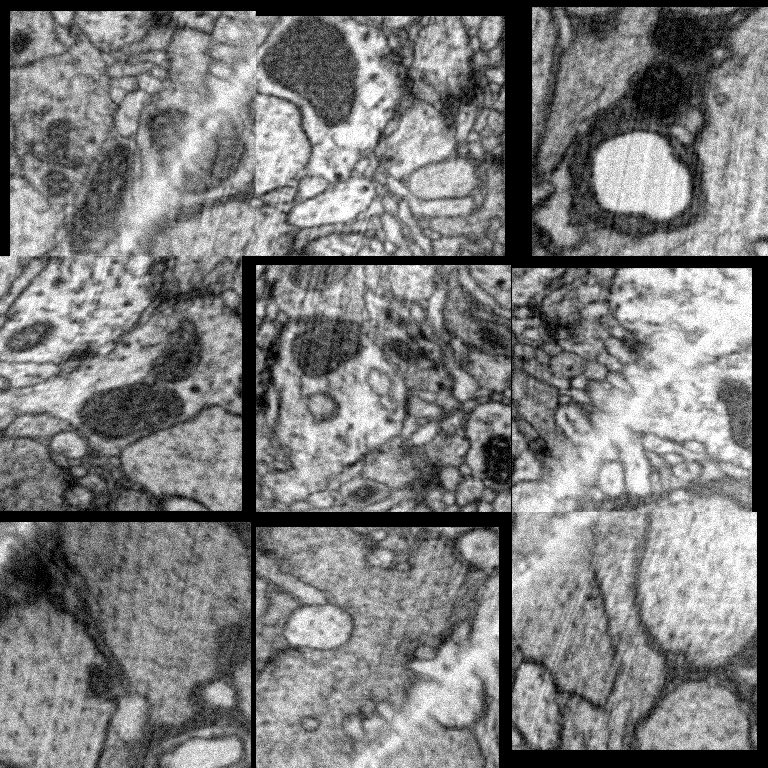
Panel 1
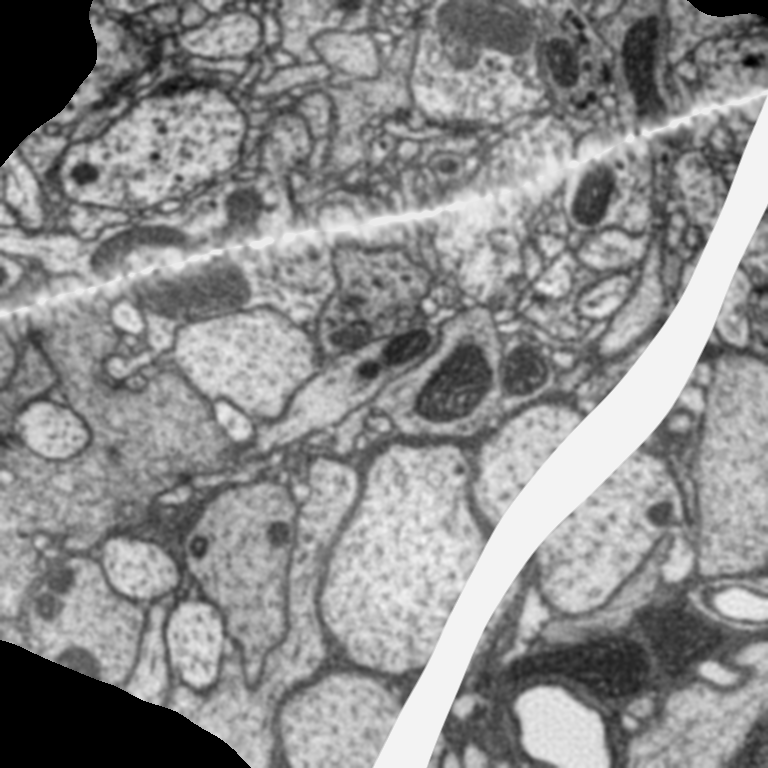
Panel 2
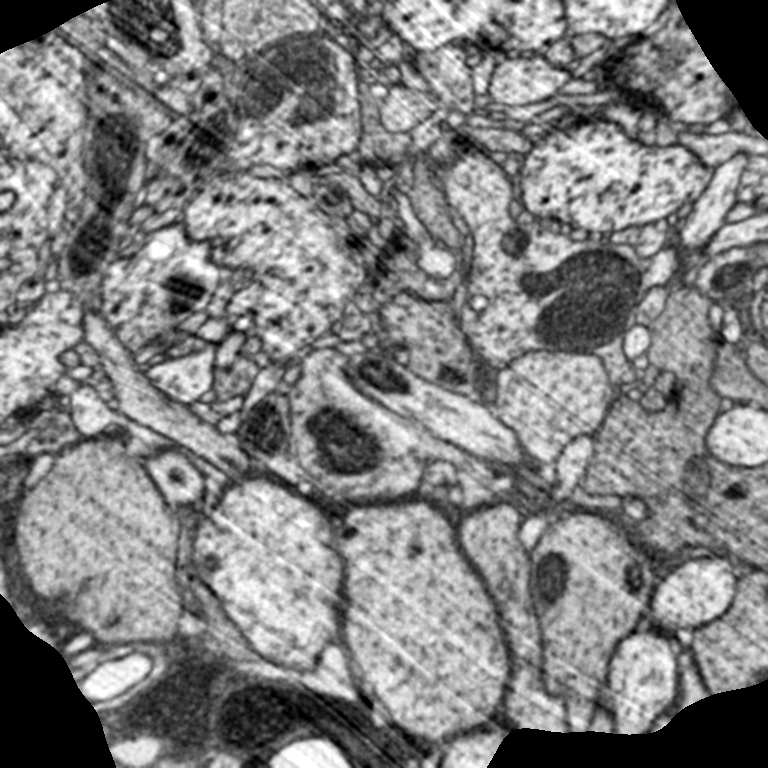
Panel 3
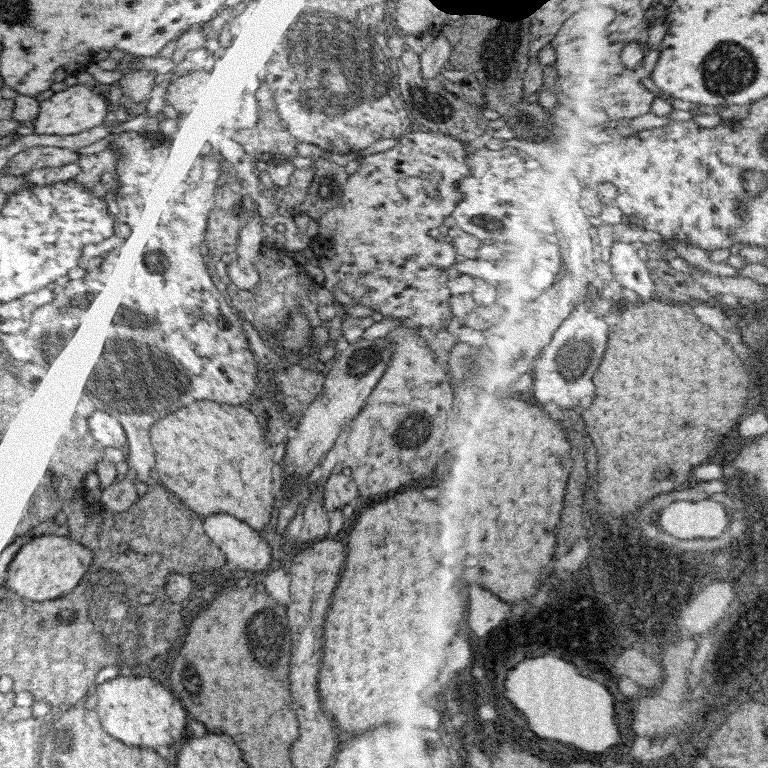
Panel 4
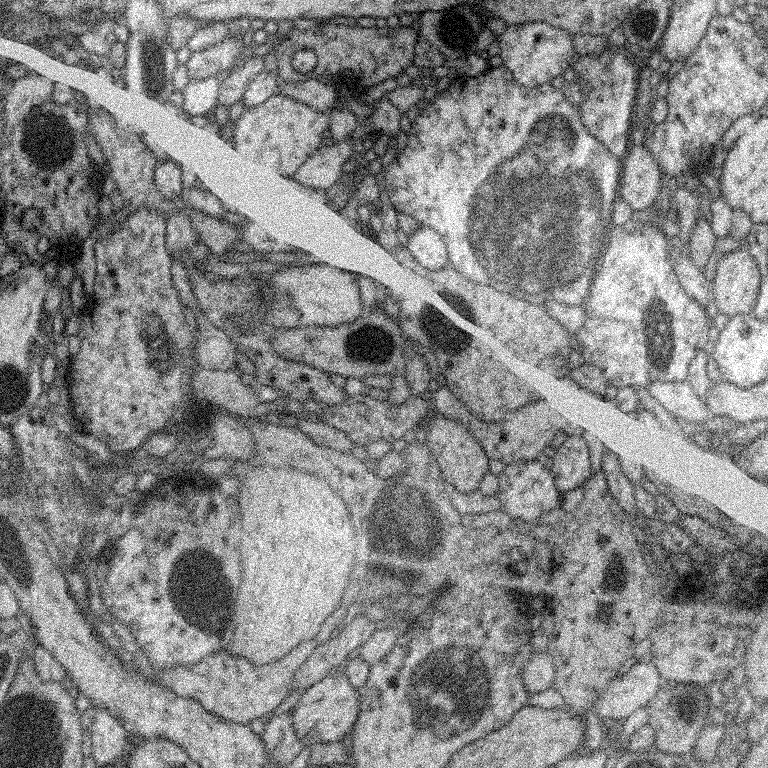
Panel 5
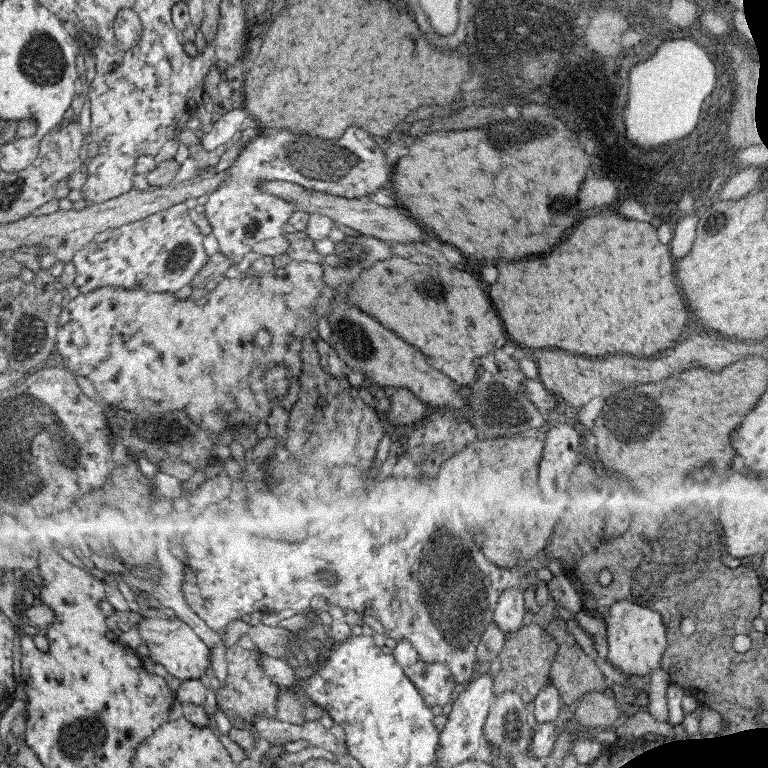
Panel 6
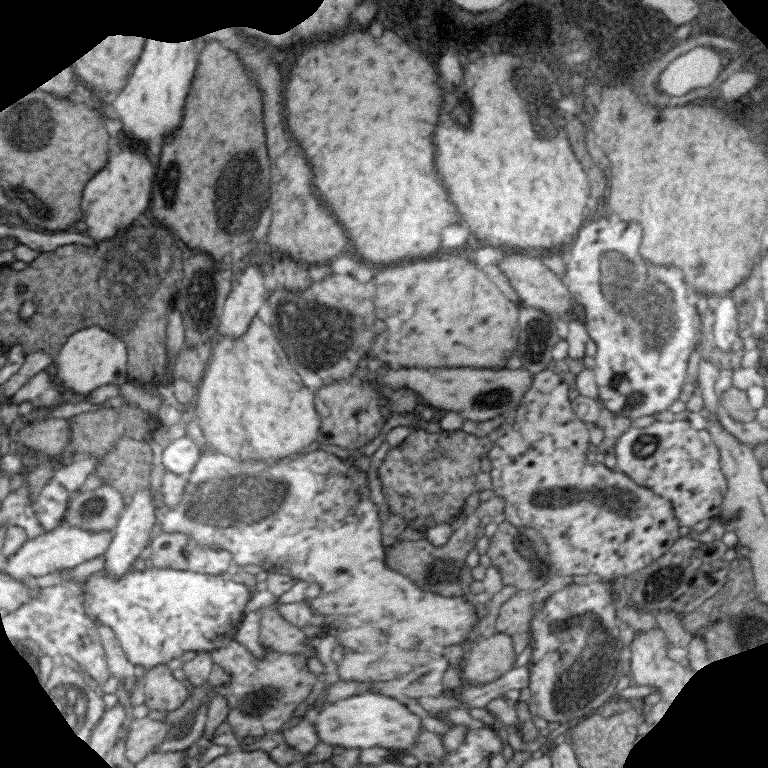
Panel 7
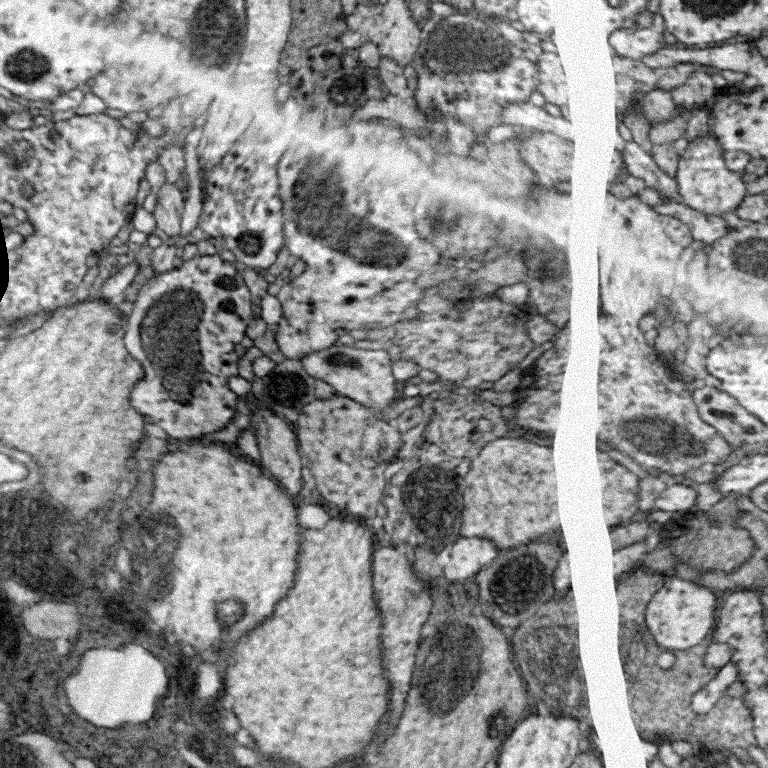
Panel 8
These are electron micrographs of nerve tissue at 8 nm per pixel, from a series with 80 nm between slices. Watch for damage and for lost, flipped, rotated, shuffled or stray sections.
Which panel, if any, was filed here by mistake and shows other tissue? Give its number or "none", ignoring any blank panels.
5

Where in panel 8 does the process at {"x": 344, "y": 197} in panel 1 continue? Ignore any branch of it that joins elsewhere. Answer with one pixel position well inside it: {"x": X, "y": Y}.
{"x": 703, "y": 184}

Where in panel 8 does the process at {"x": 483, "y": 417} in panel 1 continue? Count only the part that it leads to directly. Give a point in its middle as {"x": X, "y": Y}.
{"x": 237, "y": 201}

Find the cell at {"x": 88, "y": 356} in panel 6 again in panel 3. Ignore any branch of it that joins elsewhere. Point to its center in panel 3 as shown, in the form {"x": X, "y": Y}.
{"x": 308, "y": 269}

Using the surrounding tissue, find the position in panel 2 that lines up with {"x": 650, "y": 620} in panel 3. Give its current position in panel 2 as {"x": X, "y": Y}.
{"x": 184, "y": 598}

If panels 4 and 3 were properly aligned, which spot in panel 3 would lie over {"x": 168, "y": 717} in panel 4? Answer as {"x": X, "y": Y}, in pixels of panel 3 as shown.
{"x": 667, "y": 616}

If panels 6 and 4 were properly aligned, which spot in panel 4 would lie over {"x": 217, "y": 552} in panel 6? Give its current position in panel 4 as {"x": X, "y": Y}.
{"x": 205, "y": 172}

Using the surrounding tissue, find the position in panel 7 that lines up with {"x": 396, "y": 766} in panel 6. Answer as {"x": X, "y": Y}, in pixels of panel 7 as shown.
{"x": 137, "y": 635}

